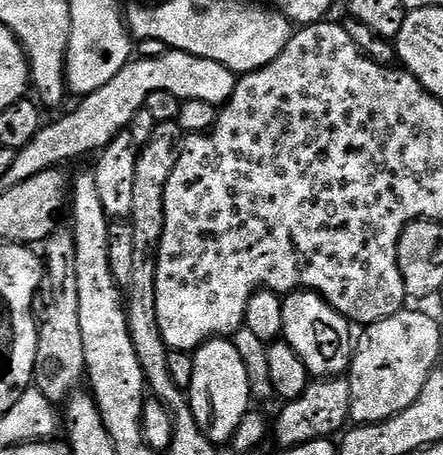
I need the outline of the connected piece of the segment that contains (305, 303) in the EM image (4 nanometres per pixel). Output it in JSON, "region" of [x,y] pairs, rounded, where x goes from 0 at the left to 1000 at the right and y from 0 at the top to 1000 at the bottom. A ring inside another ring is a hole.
{"region":[[[679,635],[641,657],[639,752],[655,756],[664,776],[682,785],[698,826],[713,833],[756,833],[792,809],[799,769],[799,719],[743,670],[713,640]]]}

